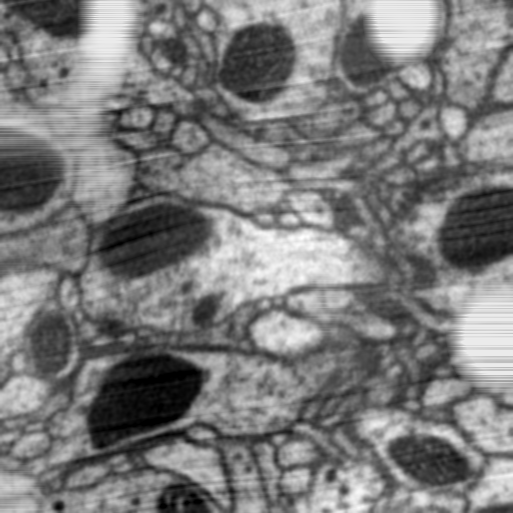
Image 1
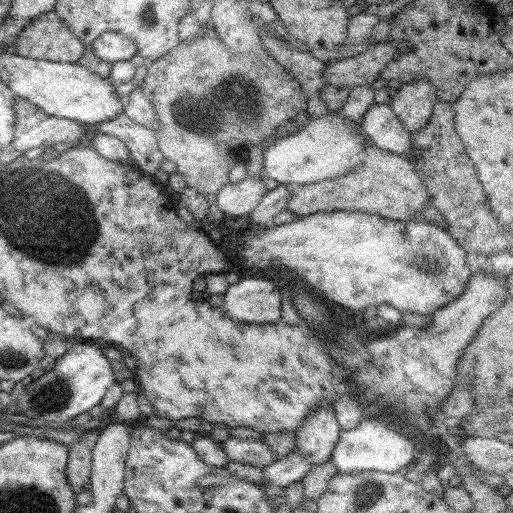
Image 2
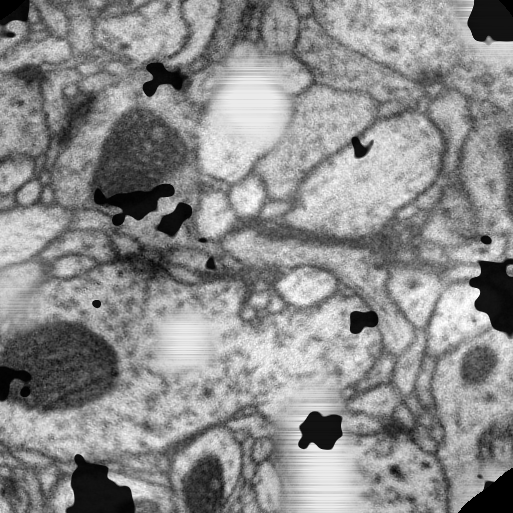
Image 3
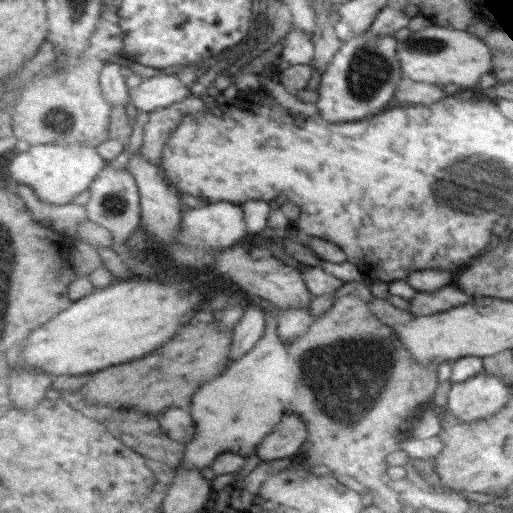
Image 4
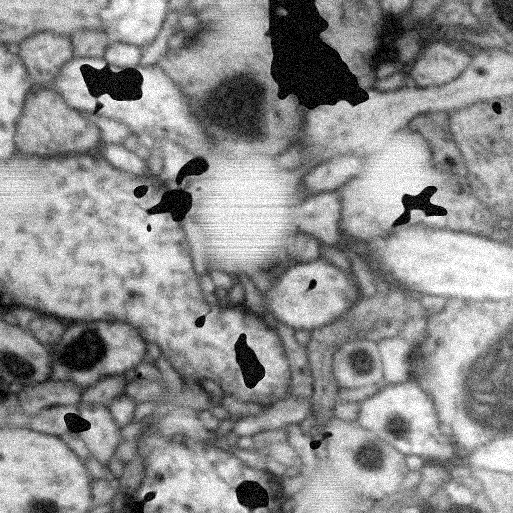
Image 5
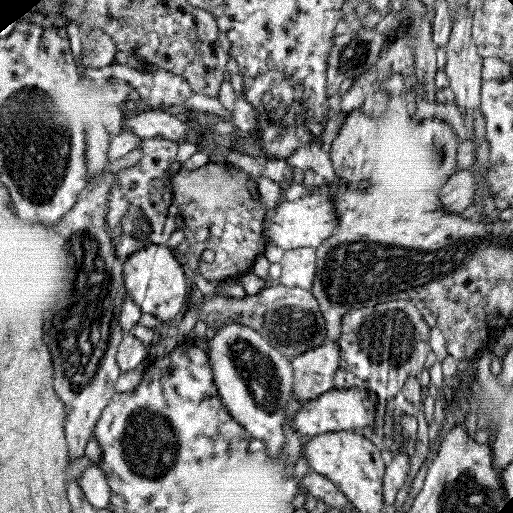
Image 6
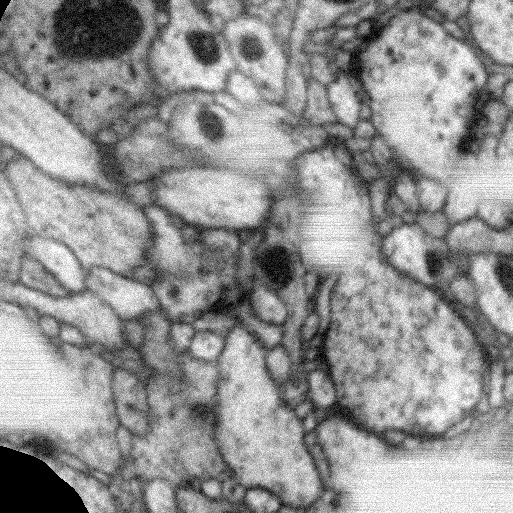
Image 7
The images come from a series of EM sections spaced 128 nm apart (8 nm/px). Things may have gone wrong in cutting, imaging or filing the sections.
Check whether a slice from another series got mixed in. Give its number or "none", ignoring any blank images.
6

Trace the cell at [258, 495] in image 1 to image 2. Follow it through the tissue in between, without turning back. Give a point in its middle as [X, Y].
[316, 440]

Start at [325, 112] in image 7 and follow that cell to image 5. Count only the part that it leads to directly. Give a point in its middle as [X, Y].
[303, 444]

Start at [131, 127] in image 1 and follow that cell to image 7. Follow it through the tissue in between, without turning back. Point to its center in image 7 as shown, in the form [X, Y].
[58, 260]

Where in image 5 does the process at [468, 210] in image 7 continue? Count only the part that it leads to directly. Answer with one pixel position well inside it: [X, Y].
[100, 434]

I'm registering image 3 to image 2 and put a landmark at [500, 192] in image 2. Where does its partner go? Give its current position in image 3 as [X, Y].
[400, 58]

